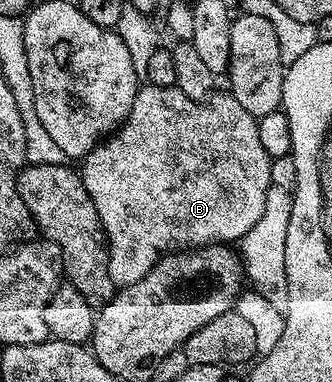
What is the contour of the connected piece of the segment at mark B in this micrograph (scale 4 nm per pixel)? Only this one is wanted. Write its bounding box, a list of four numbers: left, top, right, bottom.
[80,84,271,287]

